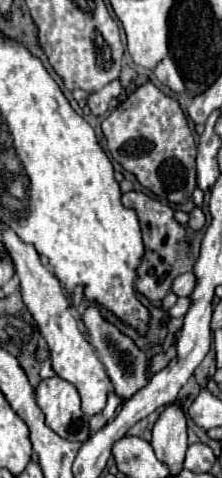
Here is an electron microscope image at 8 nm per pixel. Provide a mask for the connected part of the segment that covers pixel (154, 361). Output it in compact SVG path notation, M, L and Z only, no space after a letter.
M171 345L165 355L151 355L151 357L149 357L149 367L147 367L147 371L145 371L147 377L151 377L151 375L155 375L157 371L165 369L167 363L169 363L173 357L175 357L175 345Z

